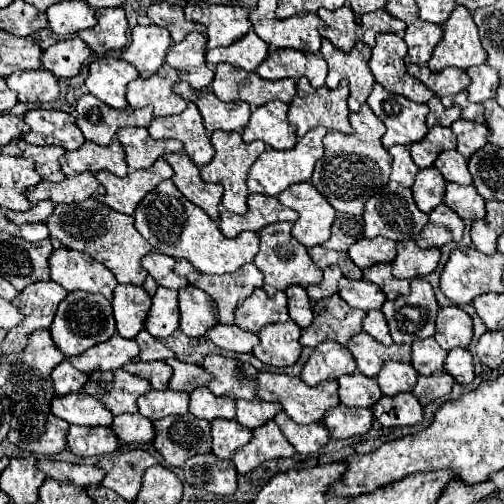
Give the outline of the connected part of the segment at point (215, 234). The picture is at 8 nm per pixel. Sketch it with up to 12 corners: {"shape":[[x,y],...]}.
{"shape":[[171,180],[135,210],[137,232],[199,272],[253,262],[255,232],[225,240]]}

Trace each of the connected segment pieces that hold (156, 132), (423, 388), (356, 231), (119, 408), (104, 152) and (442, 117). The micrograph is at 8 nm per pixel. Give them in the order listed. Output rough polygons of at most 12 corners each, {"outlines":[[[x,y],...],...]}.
{"outlines":[[[197,106],[153,118],[149,134],[181,140],[185,154],[205,166],[215,154]],[[447,372],[419,376],[413,394],[427,406],[451,392]],[[337,214],[329,250],[349,250],[363,238],[363,216]],[[123,368],[89,374],[83,390],[115,416],[137,412],[149,382]],[[85,142],[65,152],[61,170],[67,176],[109,170],[127,174],[121,142],[107,146]],[[437,96],[429,102],[427,126],[451,126],[459,106],[445,108]]]}

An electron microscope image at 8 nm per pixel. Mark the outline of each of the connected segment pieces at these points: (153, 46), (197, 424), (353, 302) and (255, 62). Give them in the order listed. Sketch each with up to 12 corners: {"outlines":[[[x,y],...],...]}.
{"outlines":[[[135,26],[123,60],[141,78],[155,74],[171,46],[169,30]],[[193,414],[155,424],[169,466],[211,452],[211,424]],[[341,278],[339,294],[365,312],[381,308],[385,294],[365,280]],[[253,30],[225,48],[207,50],[207,64],[229,62],[253,72],[269,44]]]}

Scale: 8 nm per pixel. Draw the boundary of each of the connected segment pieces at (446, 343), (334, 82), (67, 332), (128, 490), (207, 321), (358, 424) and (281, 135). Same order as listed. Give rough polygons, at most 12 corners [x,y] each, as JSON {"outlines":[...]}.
{"outlines":[[[459,306],[441,308],[435,340],[445,350],[467,348],[473,322]],[[323,40],[327,88],[349,80],[349,110],[357,112],[375,84],[369,46],[341,52]],[[69,292],[51,336],[77,356],[115,334],[103,294]],[[125,446],[103,460],[103,486],[133,502],[157,458]],[[197,286],[179,290],[179,328],[201,338],[219,324],[215,302]],[[371,408],[329,410],[323,420],[331,438],[371,430]],[[271,100],[251,112],[243,140],[275,150],[297,142],[287,104]]]}

